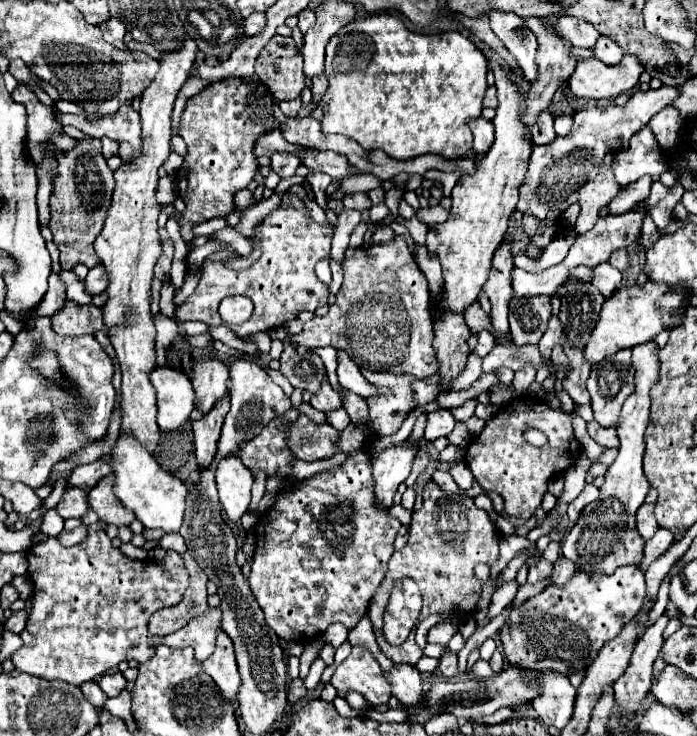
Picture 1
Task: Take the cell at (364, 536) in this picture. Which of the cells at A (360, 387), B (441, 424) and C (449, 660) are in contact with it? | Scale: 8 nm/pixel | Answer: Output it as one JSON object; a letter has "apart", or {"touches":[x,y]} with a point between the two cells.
{"A":"apart","B":"apart","C":"apart"}

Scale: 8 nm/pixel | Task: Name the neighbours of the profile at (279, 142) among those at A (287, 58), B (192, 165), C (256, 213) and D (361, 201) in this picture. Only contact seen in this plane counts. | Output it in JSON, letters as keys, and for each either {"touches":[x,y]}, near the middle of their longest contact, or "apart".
{"A":"apart","B":{"touches":[256,141]},"C":"apart","D":"apart"}

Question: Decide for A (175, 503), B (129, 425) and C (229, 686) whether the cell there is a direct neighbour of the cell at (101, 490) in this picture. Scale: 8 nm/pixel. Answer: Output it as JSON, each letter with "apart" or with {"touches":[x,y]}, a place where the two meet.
{"A":{"touches":[120,499]},"B":"apart","C":"apart"}

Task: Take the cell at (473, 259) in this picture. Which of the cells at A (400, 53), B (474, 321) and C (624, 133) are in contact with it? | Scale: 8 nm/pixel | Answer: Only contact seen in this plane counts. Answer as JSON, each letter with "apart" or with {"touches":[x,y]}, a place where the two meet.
{"A":{"touches":[487,60]},"B":{"touches":[469,304]},"C":{"touches":[524,177]}}

